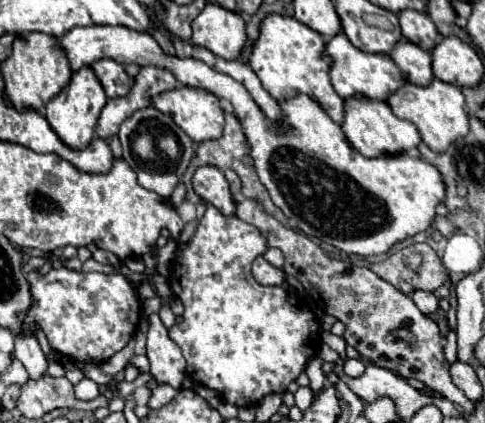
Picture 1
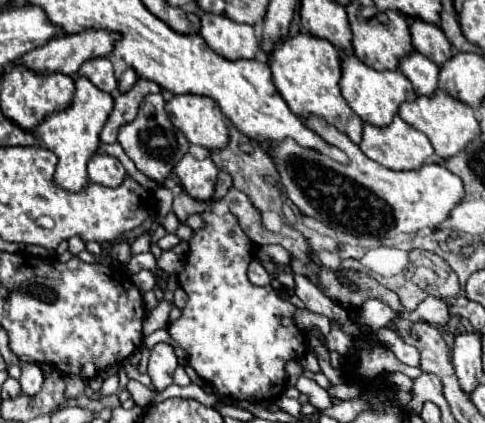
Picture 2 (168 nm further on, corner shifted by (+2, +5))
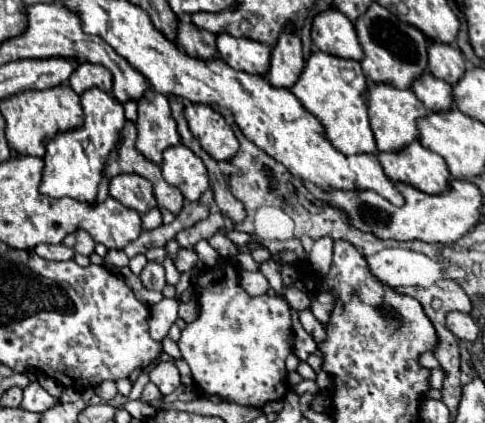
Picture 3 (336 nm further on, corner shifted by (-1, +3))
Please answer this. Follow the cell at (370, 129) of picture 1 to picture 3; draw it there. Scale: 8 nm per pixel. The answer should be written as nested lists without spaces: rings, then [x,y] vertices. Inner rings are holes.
[[[417,140],[397,152],[377,152],[377,160],[391,180],[407,182],[427,194],[447,190],[451,174],[445,160],[423,148]]]

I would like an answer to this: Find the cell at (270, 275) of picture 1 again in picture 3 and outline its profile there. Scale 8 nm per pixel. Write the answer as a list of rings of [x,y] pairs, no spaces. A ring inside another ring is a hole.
[[[241,272],[239,282],[249,296],[261,296],[269,292],[269,282],[261,272]]]

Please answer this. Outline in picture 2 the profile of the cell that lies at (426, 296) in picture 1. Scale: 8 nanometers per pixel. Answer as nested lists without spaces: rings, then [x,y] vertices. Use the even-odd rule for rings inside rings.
[[[428,296],[420,306],[418,310],[410,312],[408,314],[412,322],[416,320],[426,320],[430,324],[440,324],[440,326],[446,326],[450,322],[450,312],[448,312],[448,306],[444,300],[440,298],[434,298],[434,296]]]

